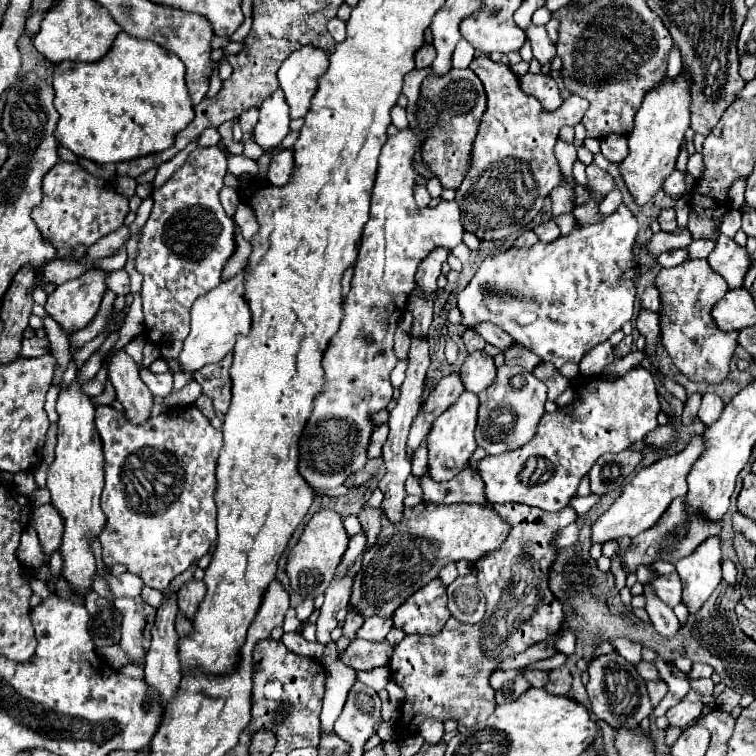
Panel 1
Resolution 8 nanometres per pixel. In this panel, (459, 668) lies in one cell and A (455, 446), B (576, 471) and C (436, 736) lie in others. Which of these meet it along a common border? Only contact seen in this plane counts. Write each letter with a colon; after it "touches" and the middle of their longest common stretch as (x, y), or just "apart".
A: touches (447, 479)
B: touches (513, 501)
C: touches (427, 719)

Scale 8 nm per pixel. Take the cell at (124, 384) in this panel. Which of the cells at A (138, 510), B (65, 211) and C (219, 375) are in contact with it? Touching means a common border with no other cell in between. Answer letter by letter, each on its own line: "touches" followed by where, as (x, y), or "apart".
A: touches (134, 422)
B: apart
C: apart

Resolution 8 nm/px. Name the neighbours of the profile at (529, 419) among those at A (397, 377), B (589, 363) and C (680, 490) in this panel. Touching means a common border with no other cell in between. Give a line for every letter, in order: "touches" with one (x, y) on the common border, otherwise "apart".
A: apart
B: apart
C: apart

